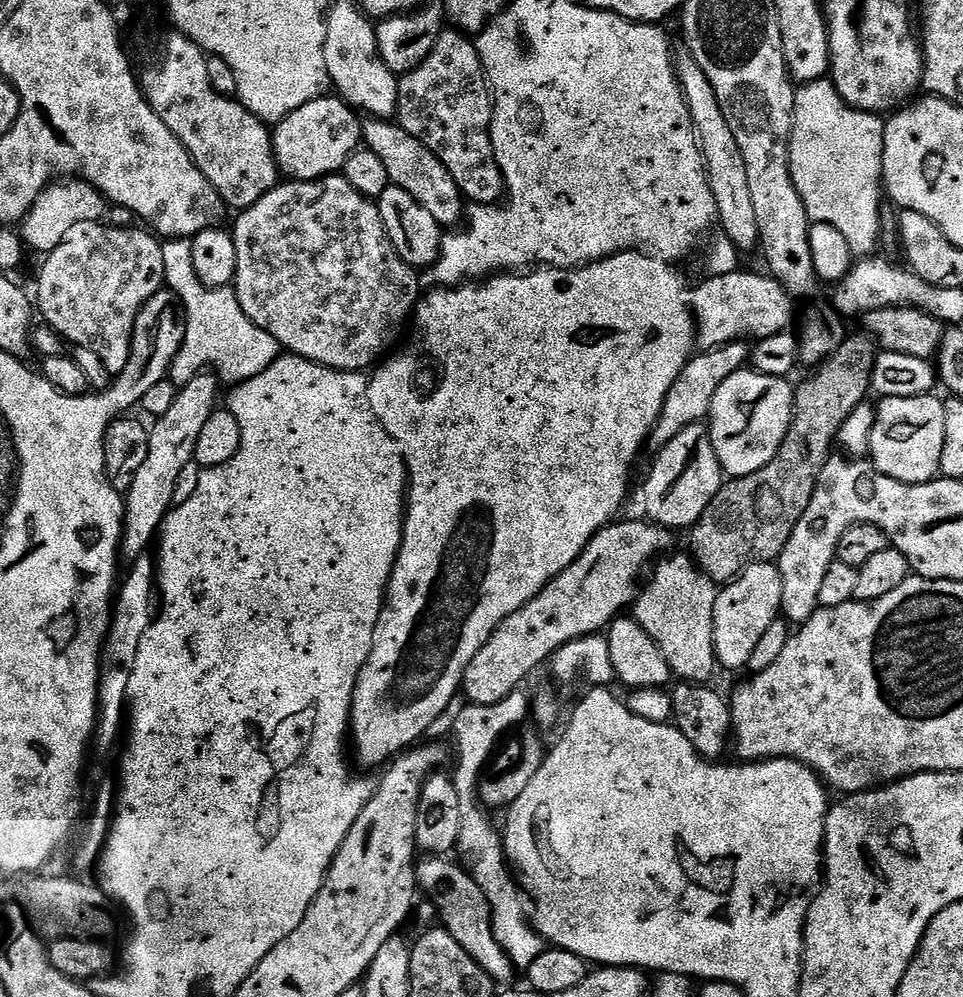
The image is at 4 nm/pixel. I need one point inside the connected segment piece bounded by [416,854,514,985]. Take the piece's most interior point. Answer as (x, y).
(465, 913)

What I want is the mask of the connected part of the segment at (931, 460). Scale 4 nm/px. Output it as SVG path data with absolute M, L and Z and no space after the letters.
M936 394L883 398L876 409L874 430L870 434L868 443L870 459L880 472L907 484L924 484L927 480L935 480L941 475L942 438L945 430L944 400L936 397Z

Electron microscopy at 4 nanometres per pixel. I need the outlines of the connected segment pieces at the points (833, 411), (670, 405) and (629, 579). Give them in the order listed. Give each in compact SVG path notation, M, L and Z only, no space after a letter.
M861 333L847 335L843 343L820 362L810 378L800 384L797 383L793 391L790 430L772 461L754 474L733 477L725 481L718 494L714 496L714 502L706 506L702 518L698 518L698 522L692 525L690 555L717 585L723 586L735 580L751 564L770 564L779 561L786 542L790 542L790 534L794 534L798 518L802 518L802 514L806 514L806 506L810 506L818 474L821 473L822 466L828 461L831 453L831 444L835 443L846 418L860 404L865 403L871 393L871 374L875 367L878 345L871 335Z
M745 341L723 344L718 348L707 349L693 355L686 367L669 388L656 426L648 439L649 447L654 450L664 448L688 424L703 421L712 409L712 400L717 388L730 374L739 372L750 358L750 348Z
M643 518L644 520L624 519L617 519L615 522L607 524L602 530L598 530L598 534L594 534L594 538L590 538L590 542L582 550L580 557L570 566L566 566L566 570L562 570L554 577L533 600L526 602L526 606L522 606L517 612L510 614L510 618L503 620L486 642L486 646L482 646L482 650L478 650L478 654L474 654L474 662L470 662L470 666L466 666L462 685L463 695L468 695L472 699L469 701L473 705L487 706L507 701L508 695L539 664L547 665L559 648L583 636L603 633L609 624L625 611L623 608L627 604L629 607L635 601L638 595L638 585L641 583L646 569L657 557L671 549L668 547L672 544L673 533L663 524L655 523L648 518Z

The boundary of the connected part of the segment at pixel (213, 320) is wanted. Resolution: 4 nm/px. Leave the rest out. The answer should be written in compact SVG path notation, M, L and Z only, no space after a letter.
M173 237L163 243L163 272L165 285L175 293L177 301L182 305L184 319L183 341L168 375L170 381L178 388L185 386L206 369L212 369L225 385L235 386L243 380L262 374L262 370L266 370L280 357L282 354L280 343L266 329L246 316L246 310L242 310L236 297L235 287L210 288L201 282L194 271L193 246L189 237Z

